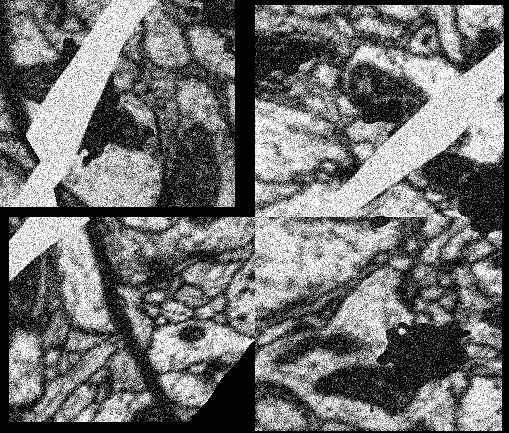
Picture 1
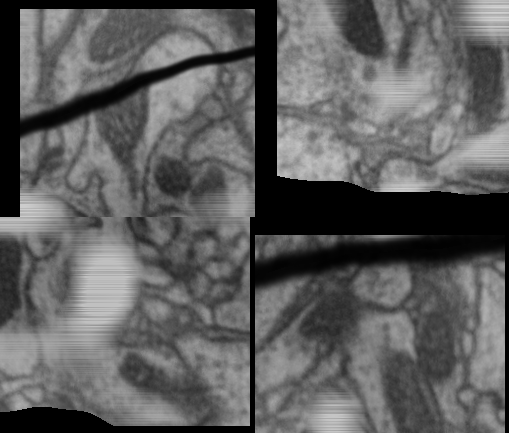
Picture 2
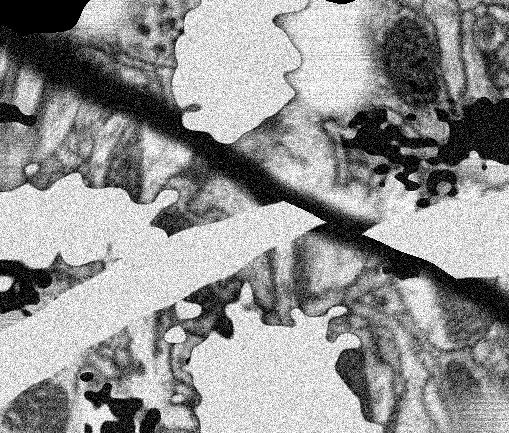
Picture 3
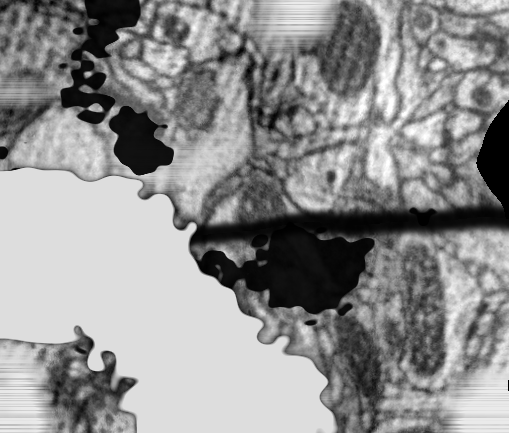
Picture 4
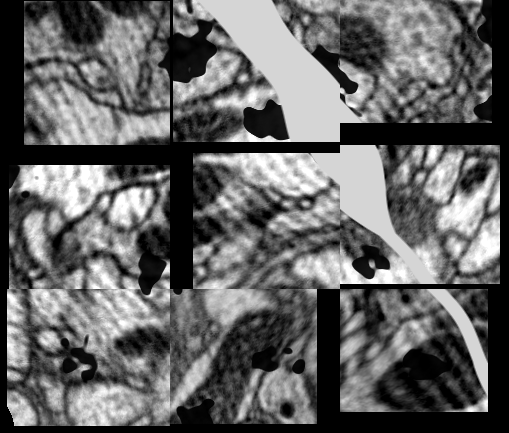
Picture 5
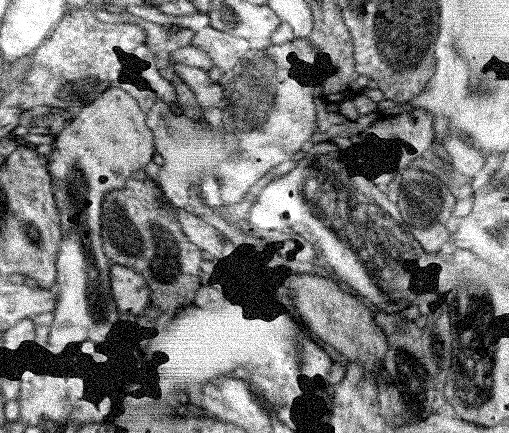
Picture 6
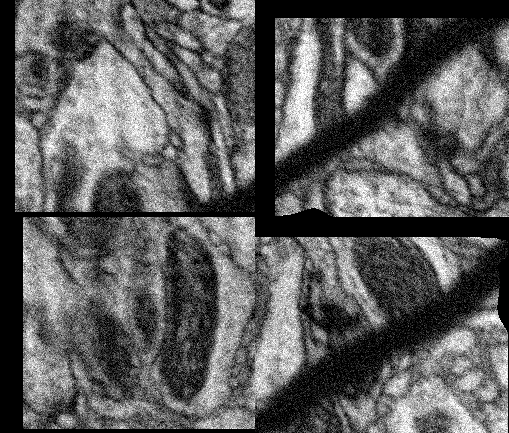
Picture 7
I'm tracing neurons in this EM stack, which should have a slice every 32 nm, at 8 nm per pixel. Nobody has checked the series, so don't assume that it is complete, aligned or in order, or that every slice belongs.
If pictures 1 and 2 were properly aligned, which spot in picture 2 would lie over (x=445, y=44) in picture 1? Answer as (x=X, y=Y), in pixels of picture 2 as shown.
(x=336, y=370)

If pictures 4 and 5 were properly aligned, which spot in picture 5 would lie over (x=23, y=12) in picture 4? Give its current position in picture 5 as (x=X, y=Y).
(x=451, y=32)

